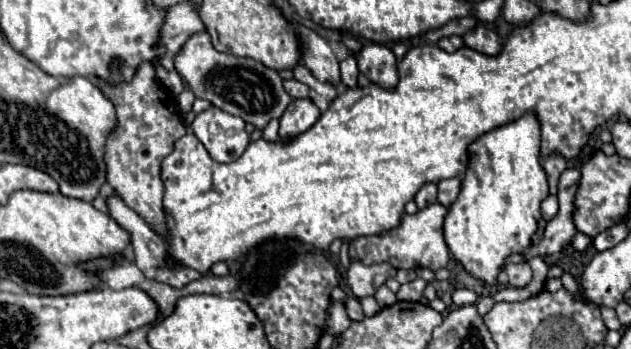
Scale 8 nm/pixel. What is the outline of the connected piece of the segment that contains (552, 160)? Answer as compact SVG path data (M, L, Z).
M553 152L549 156L543 158L543 168L547 172L549 178L549 192L557 194L557 180L559 180L559 172L563 172L563 168L567 168L567 160L563 154Z

